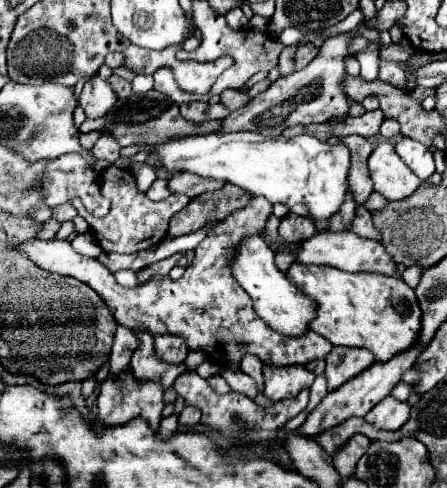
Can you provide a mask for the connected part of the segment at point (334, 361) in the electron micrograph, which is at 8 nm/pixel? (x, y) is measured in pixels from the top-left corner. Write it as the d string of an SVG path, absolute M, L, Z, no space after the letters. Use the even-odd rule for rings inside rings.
M334 347L326 357L326 379L328 389L340 387L350 377L356 377L360 371L364 371L368 365L374 363L374 353L364 347ZM332 369L332 371L328 371Z

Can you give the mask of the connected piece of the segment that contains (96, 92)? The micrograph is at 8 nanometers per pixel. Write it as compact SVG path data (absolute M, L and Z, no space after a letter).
M96 75L90 81L86 81L78 103L86 111L86 117L98 119L98 117L106 115L114 107L116 101L118 101L118 95L110 87L110 83L106 79L102 79L100 75Z

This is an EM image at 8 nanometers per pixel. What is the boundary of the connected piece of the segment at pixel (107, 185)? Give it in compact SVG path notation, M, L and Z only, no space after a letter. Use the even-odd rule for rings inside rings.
M110 165L104 173L102 173L102 181L100 181L100 187L102 187L102 195L106 199L110 199L112 207L110 207L110 213L102 219L96 219L92 213L88 213L82 205L80 199L72 201L72 205L76 207L78 215L84 217L94 233L94 237L98 237L98 243L100 247L110 253L138 253L142 249L150 249L154 245L158 245L162 239L164 239L164 233L168 231L168 221L174 213L178 213L180 209L184 209L190 201L190 197L186 195L176 195L172 193L168 199L164 201L150 201L146 197L146 193L140 193L136 189L136 181L130 173L130 169L118 169L114 165Z

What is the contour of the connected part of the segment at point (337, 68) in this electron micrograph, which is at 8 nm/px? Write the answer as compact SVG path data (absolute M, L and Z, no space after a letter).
M354 31L342 33L336 37L328 37L318 55L312 59L312 63L288 77L276 79L266 91L258 93L254 99L250 99L244 107L238 111L232 111L224 121L220 131L256 131L264 135L280 135L286 127L292 125L310 125L310 123L324 123L336 117L348 115L350 99L344 93L344 79L346 79L346 59L356 57L356 53L350 51L350 43L356 37Z

